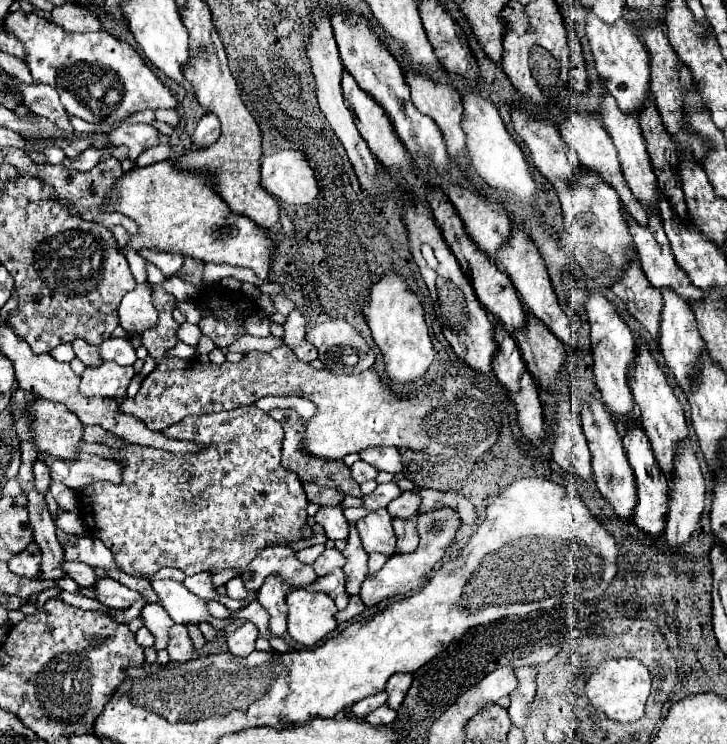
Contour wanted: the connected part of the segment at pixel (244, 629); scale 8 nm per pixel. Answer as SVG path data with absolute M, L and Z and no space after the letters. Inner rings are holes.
M245 622L241 628L237 628L229 638L227 638L227 646L229 652L235 656L249 656L255 650L255 640L259 636L259 630L255 624Z

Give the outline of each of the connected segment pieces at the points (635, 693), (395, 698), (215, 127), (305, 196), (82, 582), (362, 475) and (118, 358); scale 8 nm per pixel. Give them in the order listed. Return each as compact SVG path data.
M609 658L599 668L589 672L587 676L589 678L585 684L585 694L591 702L591 706L597 706L611 720L619 720L619 722L635 722L643 716L643 708L645 708L645 702L647 702L647 696L651 690L651 678L649 678L649 670L639 660Z
M393 674L393 676L389 678L385 690L387 690L387 694L389 694L387 704L389 704L393 710L397 710L397 708L401 706L403 698L405 698L409 686L411 686L411 680L413 680L411 674Z
M211 112L205 114L201 118L201 122L197 124L195 128L195 134L193 134L193 142L199 144L199 146L209 146L213 142L219 140L219 134L221 134L221 122L217 116L213 116Z
M281 150L263 158L261 186L287 204L311 204L319 194L315 172L297 150Z
M63 562L63 572L65 576L69 576L71 580L75 580L79 586L93 586L97 576L93 572L91 566L83 564L83 562Z
M357 460L353 466L351 466L351 474L355 478L355 482L363 484L367 480L373 480L377 476L377 468L373 468L371 464L363 462L363 460Z
M109 338L99 346L103 360L113 360L121 366L131 366L137 360L135 346L127 338Z

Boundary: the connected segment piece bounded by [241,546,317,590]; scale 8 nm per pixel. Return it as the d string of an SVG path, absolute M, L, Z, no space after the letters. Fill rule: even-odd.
M267 546L245 568L241 578L247 590L259 590L269 574L281 574L281 578L295 588L303 588L317 580L315 570L307 564L301 564L289 546Z

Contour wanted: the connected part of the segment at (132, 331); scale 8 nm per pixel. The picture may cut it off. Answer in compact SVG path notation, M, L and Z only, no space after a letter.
M137 286L133 292L125 294L119 304L121 326L129 336L141 334L157 326L158 312L153 304L152 295L145 286Z

